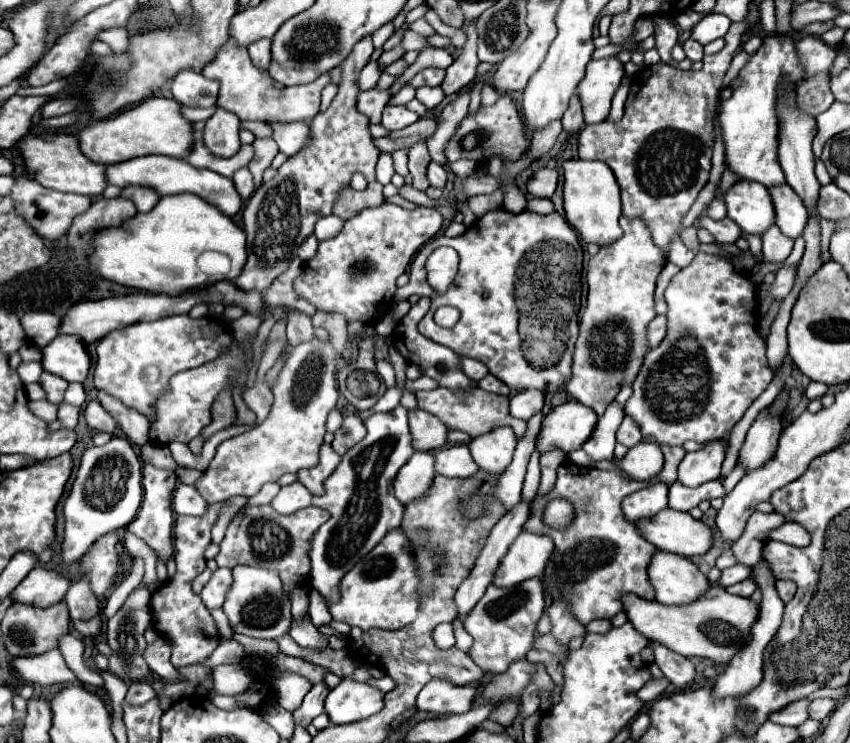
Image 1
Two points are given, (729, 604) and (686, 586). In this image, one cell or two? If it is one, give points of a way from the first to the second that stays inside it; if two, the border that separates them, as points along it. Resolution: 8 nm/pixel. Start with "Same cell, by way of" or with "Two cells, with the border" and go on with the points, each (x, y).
Two cells, with the border (654, 600), (657, 600), (659, 603), (663, 603), (663, 605), (682, 605), (691, 603), (691, 601), (698, 599), (709, 587), (711, 587), (712, 584)

